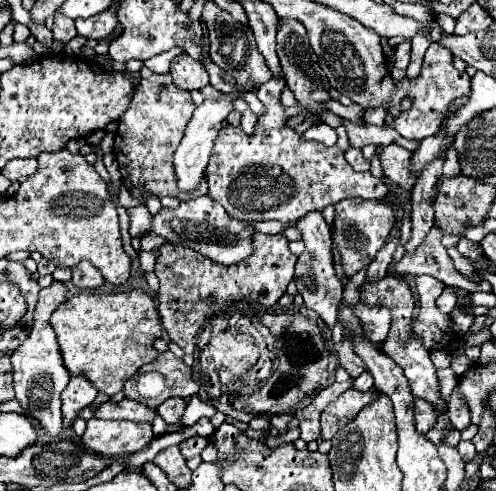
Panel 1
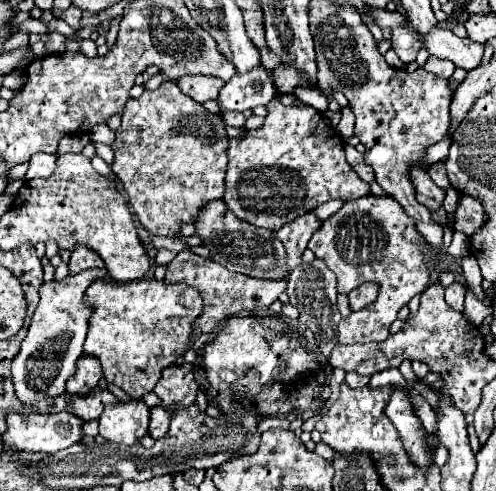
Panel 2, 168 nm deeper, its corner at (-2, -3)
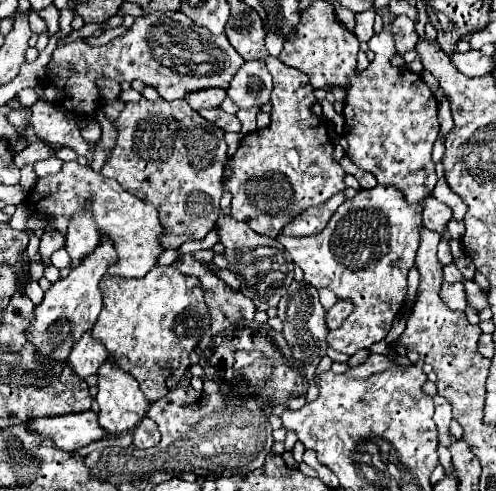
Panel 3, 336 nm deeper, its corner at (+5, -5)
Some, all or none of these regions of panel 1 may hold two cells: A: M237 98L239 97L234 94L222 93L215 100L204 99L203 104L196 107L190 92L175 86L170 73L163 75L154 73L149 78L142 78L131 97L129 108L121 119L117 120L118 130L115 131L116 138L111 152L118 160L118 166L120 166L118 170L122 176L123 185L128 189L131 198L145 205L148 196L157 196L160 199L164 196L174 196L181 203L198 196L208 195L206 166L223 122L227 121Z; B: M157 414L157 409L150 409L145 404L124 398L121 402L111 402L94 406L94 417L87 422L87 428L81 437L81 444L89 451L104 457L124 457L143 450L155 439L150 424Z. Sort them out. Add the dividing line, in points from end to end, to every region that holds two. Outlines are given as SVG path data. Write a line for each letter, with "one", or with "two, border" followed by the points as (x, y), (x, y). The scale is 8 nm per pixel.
A: two, border (197, 107), (173, 153), (172, 163), (176, 184), (183, 191), (196, 187), (204, 176)
B: two, border (93, 418), (129, 419), (147, 421), (149, 423)

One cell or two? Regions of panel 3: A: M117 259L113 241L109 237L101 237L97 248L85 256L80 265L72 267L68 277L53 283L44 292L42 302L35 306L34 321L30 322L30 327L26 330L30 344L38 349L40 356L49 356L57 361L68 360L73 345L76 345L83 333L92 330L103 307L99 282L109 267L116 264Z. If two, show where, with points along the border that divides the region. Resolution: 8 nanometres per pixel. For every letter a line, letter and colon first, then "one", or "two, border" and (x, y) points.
A: one

